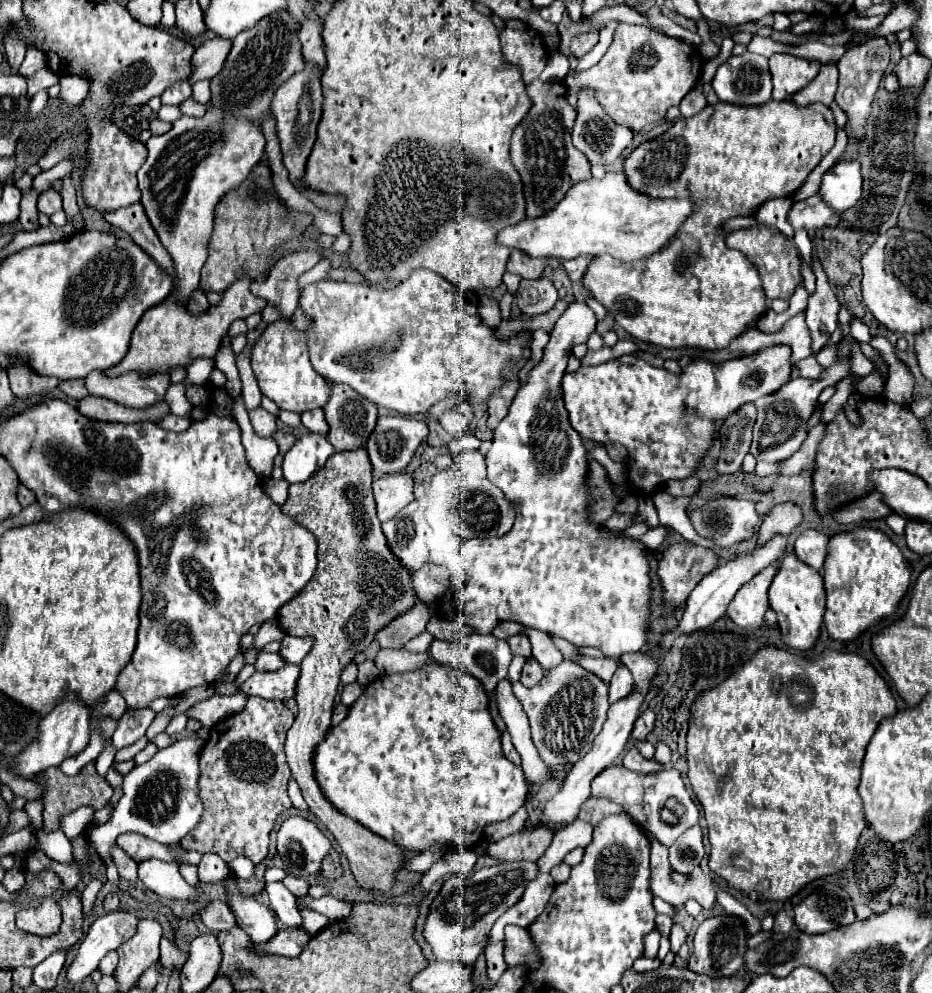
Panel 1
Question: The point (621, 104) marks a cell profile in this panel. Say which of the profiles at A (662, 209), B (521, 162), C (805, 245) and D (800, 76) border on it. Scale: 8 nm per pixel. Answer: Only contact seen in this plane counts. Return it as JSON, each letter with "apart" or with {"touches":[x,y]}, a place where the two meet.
{"A":"apart","B":{"touches":[566,93]},"C":"apart","D":"apart"}

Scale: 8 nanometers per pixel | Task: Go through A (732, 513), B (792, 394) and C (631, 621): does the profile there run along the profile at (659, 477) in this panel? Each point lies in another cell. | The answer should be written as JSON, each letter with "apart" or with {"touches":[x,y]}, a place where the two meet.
{"A":"apart","B":{"touches":[775,390]},"C":{"touches":[566,409]}}

